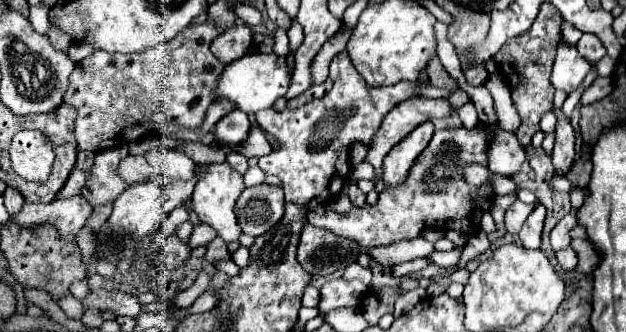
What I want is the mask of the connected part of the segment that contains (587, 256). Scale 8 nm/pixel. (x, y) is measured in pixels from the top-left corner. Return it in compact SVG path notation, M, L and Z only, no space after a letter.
M572 240L570 244L574 250L576 250L576 256L578 256L578 266L576 270L582 272L582 274L590 274L598 264L598 256L596 256L596 250L590 246L588 240Z

